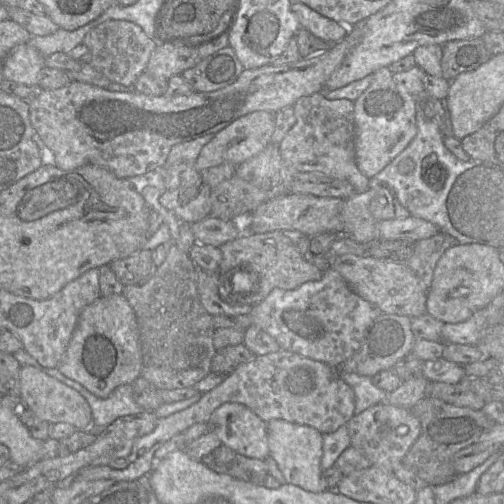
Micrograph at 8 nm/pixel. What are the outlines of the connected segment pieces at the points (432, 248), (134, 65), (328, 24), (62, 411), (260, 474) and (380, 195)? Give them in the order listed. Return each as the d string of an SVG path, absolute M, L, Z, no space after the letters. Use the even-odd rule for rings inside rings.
M439 232L430 238L414 243L414 252L407 265L429 289L438 260L447 249L456 245L458 242L454 237Z
M108 20L90 30L82 43L91 53L94 69L107 77L111 83L132 87L138 77L145 72L151 53L158 41L149 38L141 27L125 20Z
M292 1L291 10L295 14L300 27L328 44L340 41L348 33L349 27L320 15L301 2Z
M31 366L20 368L20 397L38 420L51 424L68 423L76 430L87 430L92 412L87 401L74 389Z
M223 444L203 456L201 463L216 473L257 485L263 485L269 474L265 460L246 457Z
M371 178L369 179L369 190L371 191L369 210L377 222L406 219L411 216L409 211L400 204L394 190L388 184Z

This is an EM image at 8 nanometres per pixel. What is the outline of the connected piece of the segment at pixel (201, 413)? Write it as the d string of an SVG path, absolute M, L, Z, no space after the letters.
M280 349L274 353L255 356L240 364L226 375L221 384L202 394L195 404L168 417L158 419L151 433L133 442L128 456L108 465L82 468L57 482L55 487L67 488L76 481L137 481L152 471L156 462L155 452L159 446L173 436L184 433L194 424L207 423L212 413L227 402L243 404L266 423L273 419L282 419L290 423L311 426L321 434L335 432L355 415L354 391L339 377L336 368Z

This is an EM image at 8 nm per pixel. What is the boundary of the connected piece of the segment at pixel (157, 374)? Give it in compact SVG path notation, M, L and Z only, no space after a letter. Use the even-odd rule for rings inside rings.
M175 243L169 244L164 262L143 284L124 286L121 295L127 300L136 316L141 350L140 376L158 390L190 388L211 372L211 362L216 354L213 345L213 317L203 307L197 291L196 266L188 254Z

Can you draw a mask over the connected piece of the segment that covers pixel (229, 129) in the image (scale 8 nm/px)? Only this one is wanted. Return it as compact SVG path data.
M255 111L248 113L216 133L201 149L195 167L198 172L223 163L237 166L261 152L269 143L275 127L275 113L271 111Z

